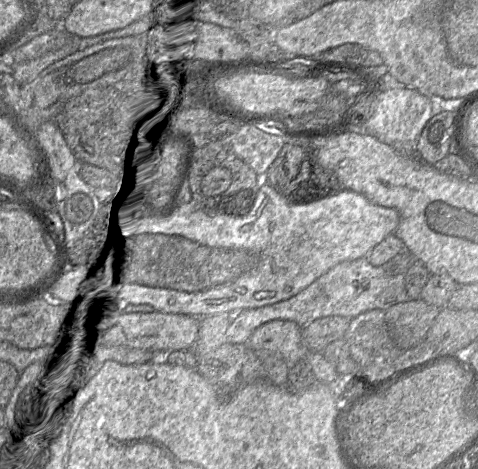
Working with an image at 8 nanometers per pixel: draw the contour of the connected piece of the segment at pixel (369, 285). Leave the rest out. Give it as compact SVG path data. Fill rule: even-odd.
M368 257L342 262L314 281L294 297L257 309L247 309L232 315L225 342L246 344L253 332L265 323L288 320L306 327L317 319L343 316L350 319L373 309L386 311L393 305L409 301L404 275L390 275L383 267L373 266Z

